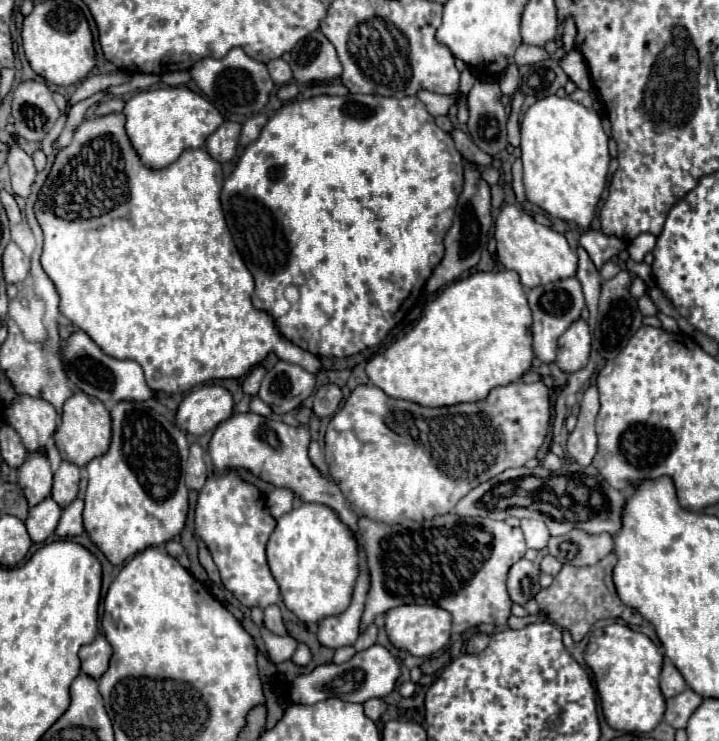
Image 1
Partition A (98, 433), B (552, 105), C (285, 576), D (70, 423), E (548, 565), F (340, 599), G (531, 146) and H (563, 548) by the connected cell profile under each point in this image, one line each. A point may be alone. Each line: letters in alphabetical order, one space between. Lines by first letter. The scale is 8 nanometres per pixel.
A D
B G
C F
E
H

